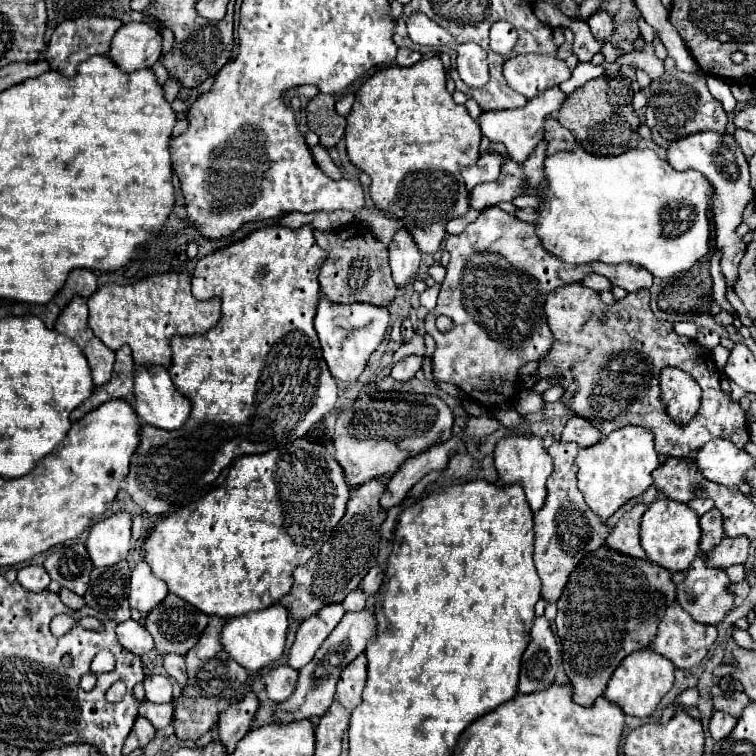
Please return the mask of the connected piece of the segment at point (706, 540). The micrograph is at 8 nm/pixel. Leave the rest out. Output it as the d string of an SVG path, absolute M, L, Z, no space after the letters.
M712 508L700 518L700 530L702 530L702 536L700 536L702 552L710 552L714 546L720 544L720 540L724 538L724 528L722 528L722 516L716 508Z

